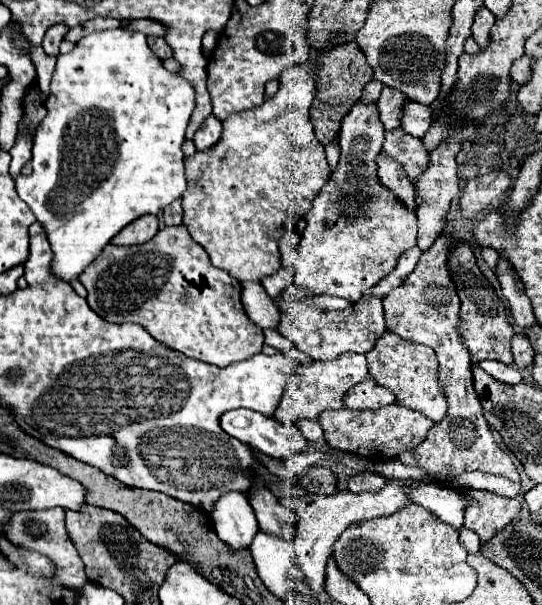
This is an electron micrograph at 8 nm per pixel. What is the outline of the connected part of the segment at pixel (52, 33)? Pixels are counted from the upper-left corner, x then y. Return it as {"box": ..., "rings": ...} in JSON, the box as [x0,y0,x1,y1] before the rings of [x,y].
{"box":[43,25,69,55],"rings":[[[53,25],[53,27],[45,33],[45,37],[43,37],[43,49],[45,49],[45,53],[49,53],[49,55],[59,55],[59,43],[63,41],[63,37],[65,37],[67,31],[69,31],[69,29],[67,29],[65,25]]]}

